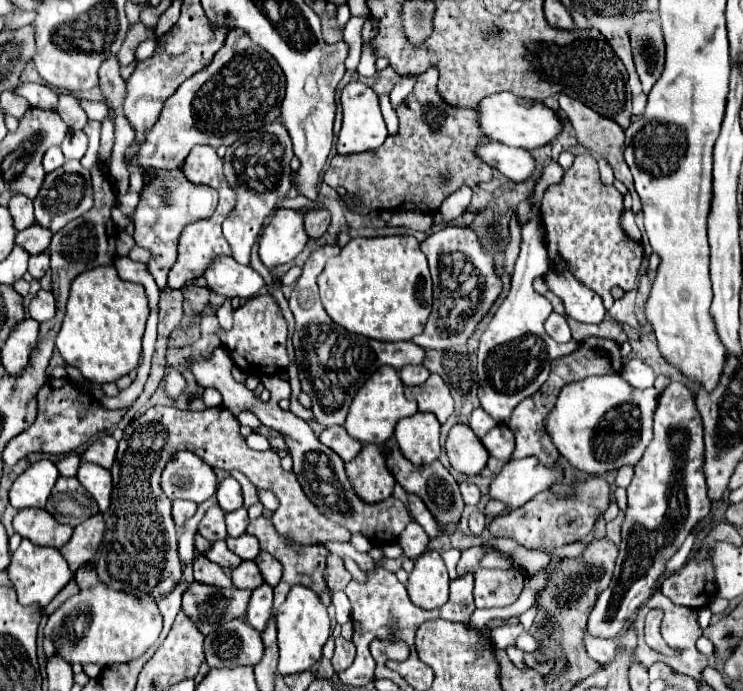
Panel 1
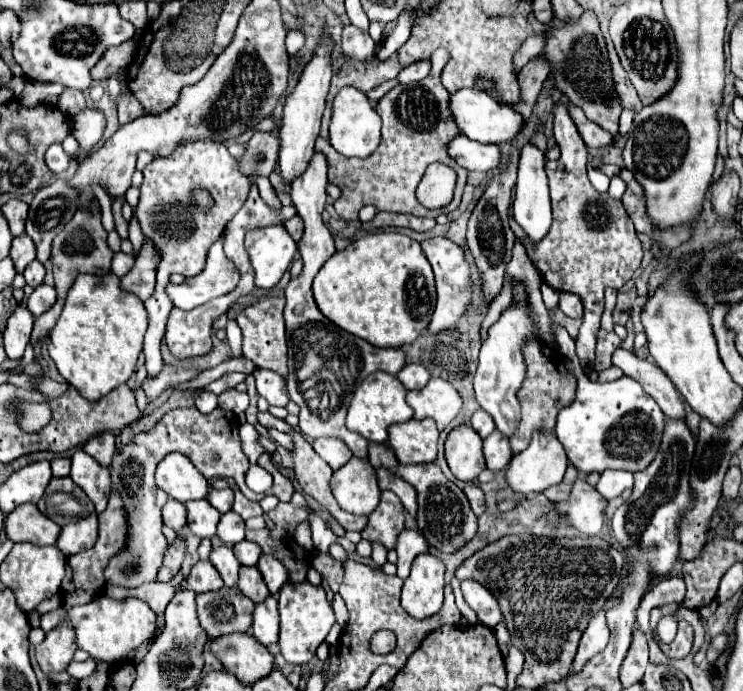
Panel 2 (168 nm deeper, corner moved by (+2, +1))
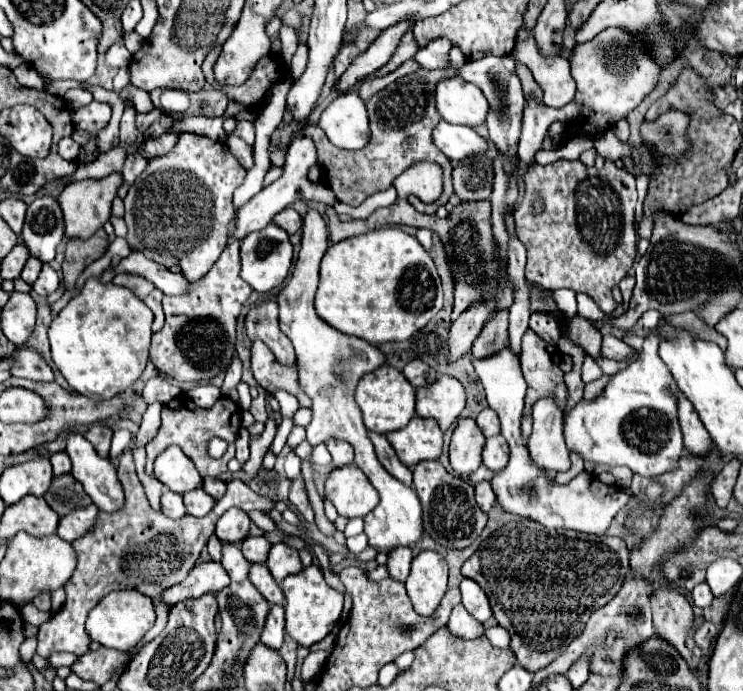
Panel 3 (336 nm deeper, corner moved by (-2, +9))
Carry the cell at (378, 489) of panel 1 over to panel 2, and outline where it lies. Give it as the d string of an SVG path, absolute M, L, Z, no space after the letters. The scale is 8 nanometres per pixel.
M350 459L350 463L334 471L330 487L340 507L354 515L370 515L380 503L382 491L378 487L376 469L370 467L368 459Z

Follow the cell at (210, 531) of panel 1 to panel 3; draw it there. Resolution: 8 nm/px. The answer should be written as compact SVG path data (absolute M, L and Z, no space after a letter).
M194 489L182 495L186 513L192 517L204 517L214 507L214 499L204 489Z

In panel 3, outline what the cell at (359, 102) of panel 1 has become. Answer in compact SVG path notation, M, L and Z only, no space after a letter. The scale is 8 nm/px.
M354 91L336 97L320 115L318 127L340 149L362 149L370 139L366 105Z

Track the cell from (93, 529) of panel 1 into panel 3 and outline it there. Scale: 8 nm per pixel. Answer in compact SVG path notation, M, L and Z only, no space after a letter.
M88 505L82 509L76 509L74 513L68 513L60 519L58 523L58 537L62 537L64 541L74 541L78 537L82 537L82 533L86 533L90 529L90 525L94 525L98 517L98 507L96 505Z

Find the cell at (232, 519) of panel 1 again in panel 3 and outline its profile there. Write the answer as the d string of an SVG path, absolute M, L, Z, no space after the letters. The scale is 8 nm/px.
M228 509L218 519L214 535L226 543L238 543L238 541L246 539L248 527L250 527L250 519L246 513L242 513L240 509Z

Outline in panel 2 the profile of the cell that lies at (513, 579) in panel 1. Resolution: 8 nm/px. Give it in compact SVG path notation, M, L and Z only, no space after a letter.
M474 579L462 581L462 593L466 603L478 613L478 621L486 627L494 627L502 621L502 611L496 597Z

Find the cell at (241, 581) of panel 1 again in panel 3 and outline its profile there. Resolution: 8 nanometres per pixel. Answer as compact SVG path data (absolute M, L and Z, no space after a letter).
M254 563L252 565L250 581L264 595L266 601L270 601L272 605L284 605L284 593L278 587L278 583L274 581L274 577L270 575L270 571L264 563Z

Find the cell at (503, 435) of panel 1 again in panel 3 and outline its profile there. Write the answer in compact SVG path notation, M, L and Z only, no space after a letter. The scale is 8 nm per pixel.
M494 435L490 439L486 439L484 451L482 451L482 463L492 469L494 473L502 471L508 463L508 445L506 439L502 435Z

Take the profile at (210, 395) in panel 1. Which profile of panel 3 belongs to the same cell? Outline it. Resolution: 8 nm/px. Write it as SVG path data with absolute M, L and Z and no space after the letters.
M200 385L188 391L188 397L202 409L212 407L220 399L220 389L214 385Z

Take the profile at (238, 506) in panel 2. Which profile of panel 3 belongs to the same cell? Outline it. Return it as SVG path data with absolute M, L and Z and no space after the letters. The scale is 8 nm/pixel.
M158 403L148 405L132 445L126 447L126 451L120 457L118 479L124 485L126 507L118 513L98 513L98 521L92 525L92 529L86 535L74 539L72 543L78 555L78 567L72 575L72 581L64 585L68 599L60 611L52 613L52 617L40 625L38 631L38 655L44 659L48 659L48 655L54 651L70 651L74 655L82 655L88 651L90 637L84 631L84 623L88 611L104 597L104 589L106 593L116 589L136 589L148 595L150 599L158 599L166 589L182 583L188 577L188 573L194 569L202 547L208 543L210 535L214 533L216 521L224 511L228 511L230 507L238 507L248 513L254 509L268 511L276 507L276 503L272 503L266 497L254 495L254 491L246 483L234 479L228 483L226 495L216 501L214 509L206 517L196 519L192 515L184 515L182 519L174 521L154 511L136 475L132 453L134 449L144 447L148 441L156 437L160 429L160 409L162 405Z

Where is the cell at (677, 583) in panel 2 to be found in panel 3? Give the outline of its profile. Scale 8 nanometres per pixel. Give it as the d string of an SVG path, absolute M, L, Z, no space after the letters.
M664 587L652 593L652 613L654 613L654 627L658 629L660 637L672 643L680 655L690 661L692 653L686 647L686 637L694 629L692 605L686 595L678 593L674 587Z

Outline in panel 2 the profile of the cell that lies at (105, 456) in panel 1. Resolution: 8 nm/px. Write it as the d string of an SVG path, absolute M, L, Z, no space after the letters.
M102 433L92 437L90 441L84 443L82 447L90 457L94 457L102 467L108 467L112 461L112 455L116 453L116 445L114 445L114 433Z

